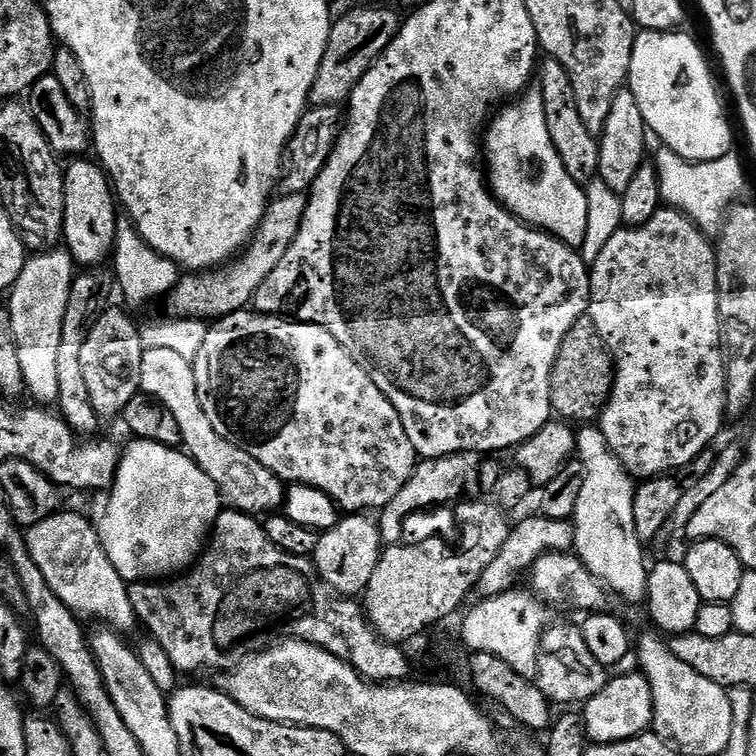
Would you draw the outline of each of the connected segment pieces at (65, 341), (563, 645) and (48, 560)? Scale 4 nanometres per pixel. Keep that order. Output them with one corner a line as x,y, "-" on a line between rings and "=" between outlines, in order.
84,270
73,279
70,286
70,302
66,302
66,318
62,322
62,342
58,342
58,405
59,415
71,426
72,431
81,438
92,438
102,424
102,417
94,410
90,402
90,390
86,386
86,377
82,374
82,346
94,326
94,322
109,307
108,287
113,287
114,280
104,270
=
553,623
545,630
544,637
540,640
538,670
534,679
542,694
546,694
546,698
553,705
583,706
590,698
594,698
594,694
598,694
608,685
610,672
600,665
594,654
590,654
583,627
=
62,510
27,529
24,537
34,564
45,575
50,590
62,599
67,608
82,618
87,618
87,616
98,618
99,623
121,634
128,634
128,631
137,628
138,619
133,604
130,602
127,581
124,581
118,574
118,570
114,569
114,564
110,562
109,556
101,546
99,531
93,523
91,525
80,514

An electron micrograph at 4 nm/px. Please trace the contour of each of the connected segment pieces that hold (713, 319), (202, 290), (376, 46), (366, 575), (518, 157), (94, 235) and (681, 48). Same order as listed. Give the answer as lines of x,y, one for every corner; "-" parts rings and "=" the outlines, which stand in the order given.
661,206
646,222
637,228
622,226
602,246
602,254
590,265
590,298
588,299
587,319
591,327
598,330
602,342
612,353
614,375
612,378
612,393
604,403
598,417
600,433
606,438
610,450
614,450
622,466
637,481
652,480
673,470
687,469
688,463
703,452
709,451
716,440
716,435
724,428
728,410
728,378
726,375
726,353
722,347
722,329
720,327
720,311
718,310
718,286
716,285
716,250
713,241
707,240
699,224
694,223
684,212
676,208
=
277,195
264,209
264,217
252,239
231,263
199,274
181,275
166,300
172,307
171,315
176,318
215,322
221,316
245,311
255,301
258,286
262,286
262,282
270,278
270,270
278,266
282,254
286,254
286,250
292,245
304,217
305,203
303,195
=
356,8
345,16
337,15
332,22
330,38
322,54
322,64
314,78
310,95
311,107
340,106
352,95
354,86
370,70
370,66
390,46
398,34
402,16
392,8
=
348,514
332,528
320,532
320,541
310,559
316,566
317,574
339,596
356,598
365,592
380,561
380,526
370,517
368,514
=
529,87
523,95
501,107
491,117
482,136
482,160
486,165
486,180
492,195
511,216
517,216
531,228
557,236
566,246
583,249
586,238
586,188
566,174
566,166
562,166
562,158
558,158
554,142
550,142
539,87
=
76,158
71,161
72,165
64,168
64,234
63,243
66,251
72,255
73,261
80,266
100,266
104,259
109,259
116,243
116,222
118,219
118,201
114,195
114,189
99,163
91,164
88,158
=
641,31
634,42
626,88
638,102
649,133
674,154
697,164
733,151
732,128
724,117
708,60
694,37
684,32

